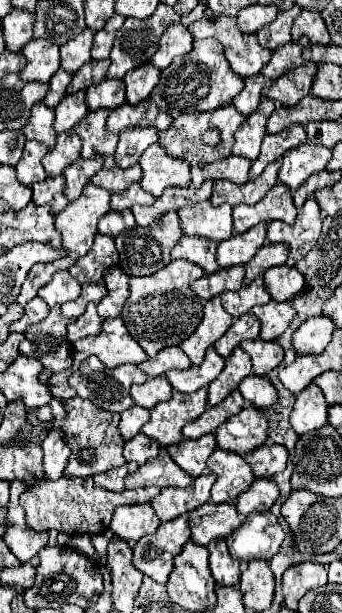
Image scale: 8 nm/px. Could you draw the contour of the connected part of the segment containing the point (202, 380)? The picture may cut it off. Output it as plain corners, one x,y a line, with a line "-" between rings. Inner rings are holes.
213,347
207,349
205,353
205,361
197,367
189,367
185,371
169,371
169,383
173,389
181,391
181,393
193,393
201,387
207,387
213,379
219,377
219,373
223,371
223,357
217,355
217,351

